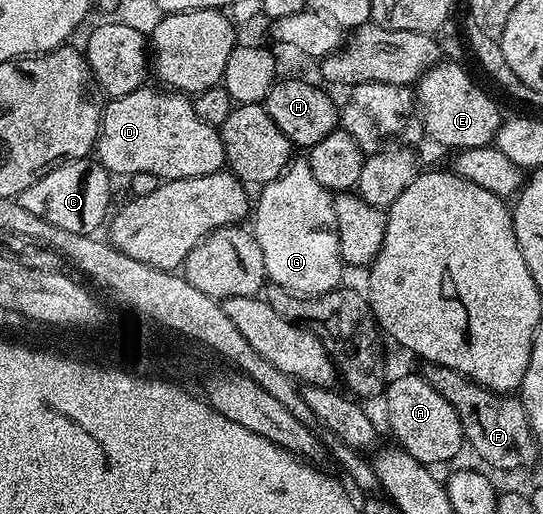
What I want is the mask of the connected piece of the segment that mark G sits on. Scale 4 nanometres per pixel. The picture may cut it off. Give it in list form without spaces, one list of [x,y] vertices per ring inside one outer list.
[[[295,158],[280,177],[270,183],[261,184],[259,191],[262,192],[256,195],[256,202],[252,207],[252,230],[264,257],[267,280],[273,286],[282,287],[303,297],[323,295],[336,290],[343,282],[344,264],[340,253],[334,195],[324,185],[320,185],[320,181],[316,181],[316,173],[312,173],[309,158]]]

